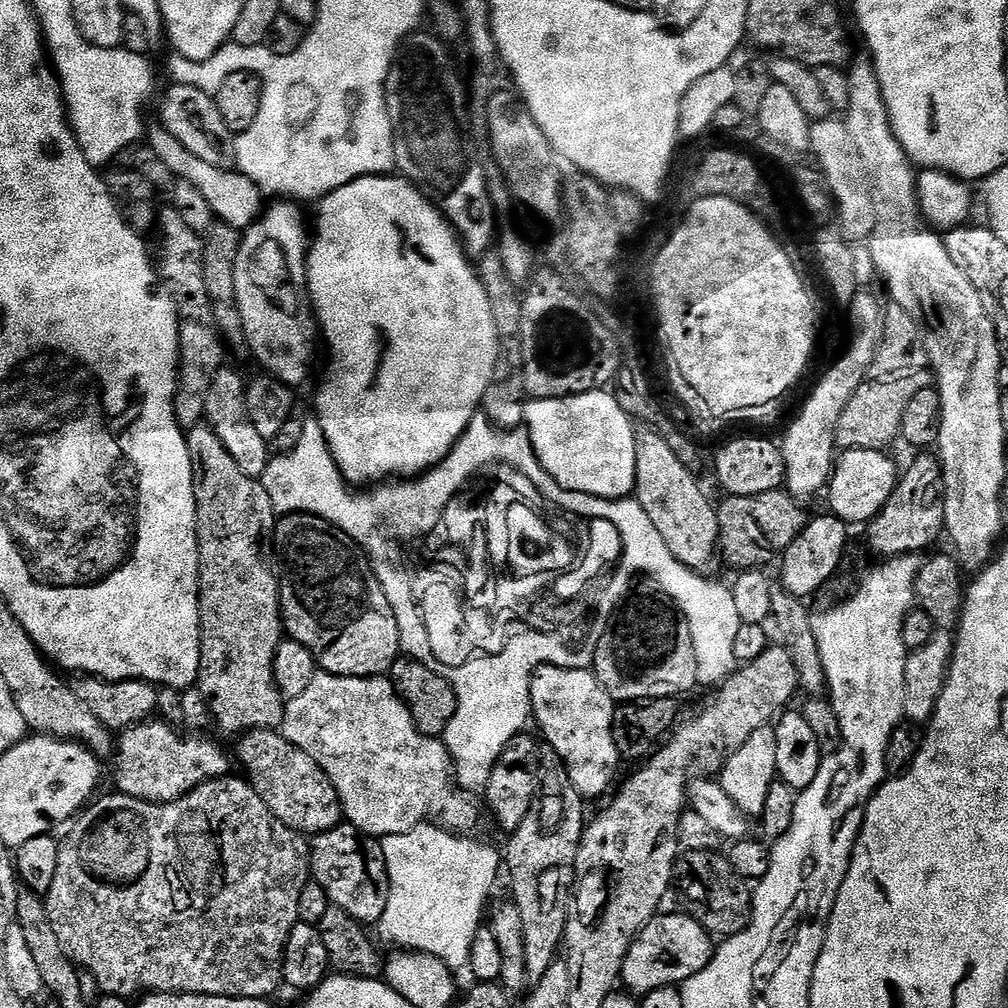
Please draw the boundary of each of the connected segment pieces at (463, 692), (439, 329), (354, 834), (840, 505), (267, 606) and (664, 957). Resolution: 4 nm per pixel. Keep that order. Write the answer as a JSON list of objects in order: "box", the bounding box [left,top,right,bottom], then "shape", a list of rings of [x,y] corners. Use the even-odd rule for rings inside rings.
[{"box":[443,633,596,793],"shape":[[[528,633],[519,636],[503,656],[497,658],[480,658],[478,652],[466,654],[466,661],[462,666],[458,666],[456,671],[450,675],[452,689],[456,695],[456,713],[450,722],[450,726],[443,734],[443,742],[451,753],[456,769],[456,776],[459,787],[473,793],[487,789],[488,779],[494,770],[494,766],[500,760],[500,755],[506,746],[516,736],[525,731],[524,728],[530,724],[530,697],[528,695],[528,685],[532,682],[532,675],[544,664],[555,664],[557,662],[572,662],[575,667],[591,669],[592,655],[596,653],[593,648],[578,650],[574,655],[572,650],[563,647],[558,636],[550,638],[536,633]]]},{"box":[308,175,500,486],"shape":[[[399,175],[363,176],[334,190],[329,196],[320,197],[318,207],[316,232],[314,228],[308,250],[308,294],[319,331],[320,328],[324,331],[332,361],[328,364],[328,377],[316,396],[315,419],[322,426],[330,454],[349,485],[372,486],[393,478],[419,477],[429,468],[439,466],[450,454],[452,447],[464,435],[468,423],[481,411],[486,390],[492,385],[500,343],[494,314],[490,314],[490,298],[486,298],[477,269],[460,243],[455,228],[444,219],[435,204],[431,204],[413,184]]]},{"box":[311,822,390,926],"shape":[[[341,822],[328,832],[321,832],[311,841],[312,871],[314,880],[326,890],[335,907],[346,910],[365,926],[379,925],[386,914],[390,881],[383,843],[375,836],[367,836],[354,825]]]},{"box":[826,448,898,526],"shape":[[[849,448],[839,453],[835,461],[832,478],[828,481],[826,497],[831,515],[837,516],[849,526],[867,525],[884,508],[884,503],[896,489],[898,468],[888,457],[887,451],[875,452],[874,450],[854,450]]]},{"box":[187,422,285,734],"shape":[[[207,422],[195,424],[187,429],[188,449],[192,463],[192,477],[194,478],[194,498],[196,499],[196,536],[200,540],[200,679],[198,687],[208,702],[211,719],[224,732],[238,732],[245,734],[256,729],[279,729],[284,723],[284,695],[278,690],[274,680],[274,656],[278,654],[280,641],[285,639],[284,622],[280,618],[280,578],[278,564],[274,559],[274,540],[278,514],[270,502],[270,494],[266,494],[263,483],[257,477],[245,474],[234,462],[230,450],[222,446],[222,438],[214,434],[214,430]]]},{"box":[622,914,714,998],"shape":[[[657,914],[640,931],[624,959],[622,984],[637,998],[643,998],[650,990],[682,986],[687,980],[694,978],[694,974],[706,970],[712,962],[714,937],[695,915],[664,915]]]}]

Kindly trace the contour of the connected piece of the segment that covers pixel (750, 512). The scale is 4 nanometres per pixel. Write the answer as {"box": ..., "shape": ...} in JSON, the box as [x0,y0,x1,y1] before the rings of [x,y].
{"box":[718,488,806,570],"shape":[[[775,488],[766,494],[728,496],[718,504],[720,517],[719,555],[735,570],[756,570],[768,566],[772,559],[783,557],[784,552],[802,534],[806,523],[805,505],[787,490]]]}

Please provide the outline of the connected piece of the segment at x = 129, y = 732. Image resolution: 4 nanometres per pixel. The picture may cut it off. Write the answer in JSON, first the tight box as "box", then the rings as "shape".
{"box":[114,718,229,804],"shape":[[[153,718],[133,728],[125,728],[119,733],[118,743],[114,748],[116,760],[116,784],[123,795],[139,800],[152,800],[155,804],[165,804],[177,800],[187,792],[202,786],[207,780],[217,780],[220,776],[229,775],[228,756],[212,740],[203,740],[203,735],[176,736],[177,729],[160,718]]]}

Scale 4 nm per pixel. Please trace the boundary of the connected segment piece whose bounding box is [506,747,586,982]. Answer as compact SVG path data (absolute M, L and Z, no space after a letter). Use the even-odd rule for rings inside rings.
M545 747L540 753L540 788L536 791L536 800L530 806L530 814L526 814L526 822L522 822L522 826L518 826L516 832L511 833L507 837L508 840L508 856L506 852L506 872L512 875L512 896L511 899L518 906L518 914L522 914L522 930L524 931L524 941L526 942L526 970L528 971L529 981L535 982L541 980L546 974L546 970L550 970L552 964L557 963L558 957L561 955L562 945L564 943L564 931L568 925L568 909L570 907L570 893L576 886L576 859L578 858L578 850L580 843L584 837L586 827L586 815L584 816L585 797L578 794L578 790L574 786L574 782L570 782L570 774L566 770L566 766L562 762L562 758L558 758L558 754L553 748Z

